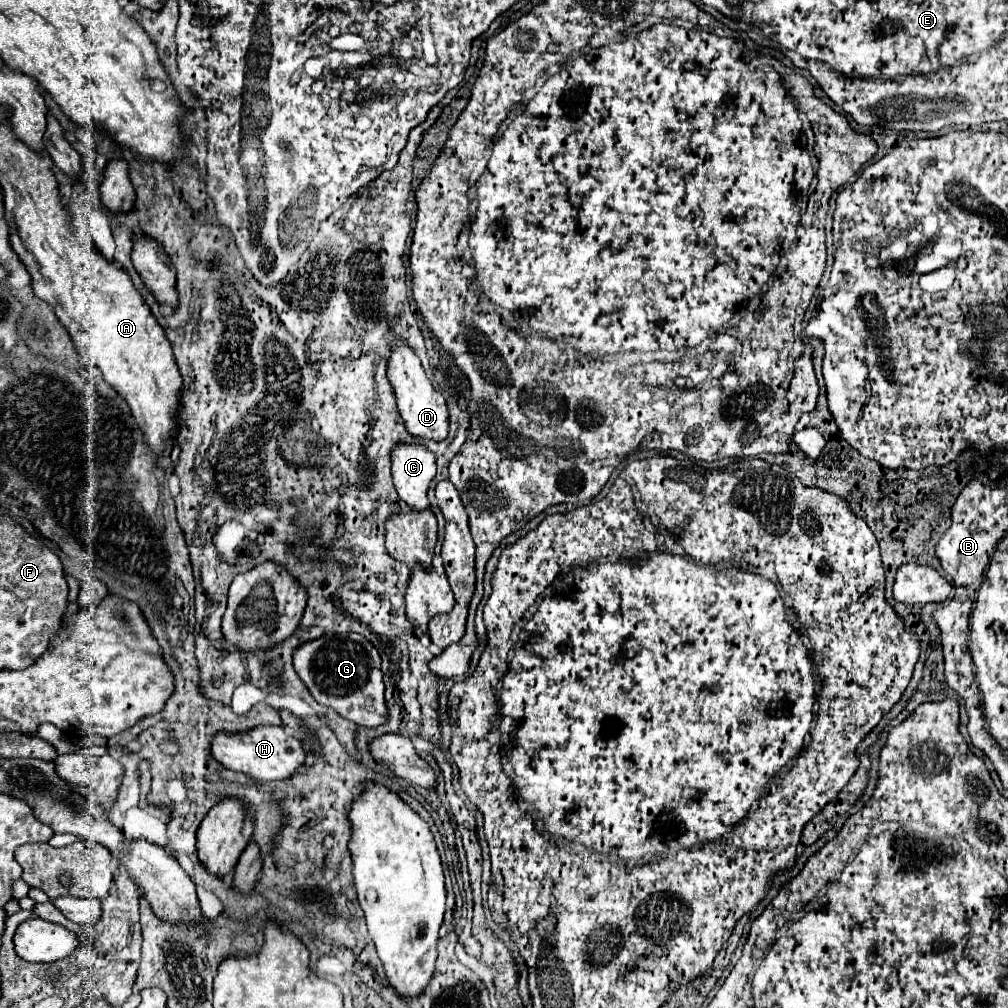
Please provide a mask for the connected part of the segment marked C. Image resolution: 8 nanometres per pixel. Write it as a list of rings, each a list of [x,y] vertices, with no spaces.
[[[398,444],[392,452],[392,478],[400,500],[416,512],[430,510],[428,488],[436,476],[436,462],[426,446]]]

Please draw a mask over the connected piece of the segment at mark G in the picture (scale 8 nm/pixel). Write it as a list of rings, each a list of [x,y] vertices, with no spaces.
[[[336,634],[302,644],[294,656],[294,668],[314,700],[332,708],[364,728],[378,728],[388,722],[384,704],[384,682],[380,670],[380,652],[360,634]]]

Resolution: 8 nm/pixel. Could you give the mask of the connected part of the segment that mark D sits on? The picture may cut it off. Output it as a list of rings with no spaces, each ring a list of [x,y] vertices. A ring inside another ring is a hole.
[[[392,344],[392,356],[390,356],[390,364],[388,364],[388,378],[394,386],[396,392],[396,402],[398,402],[398,412],[404,418],[406,430],[420,440],[444,440],[448,436],[450,430],[450,422],[448,422],[448,406],[446,400],[440,392],[436,392],[432,388],[432,384],[428,382],[418,356],[404,344]]]

